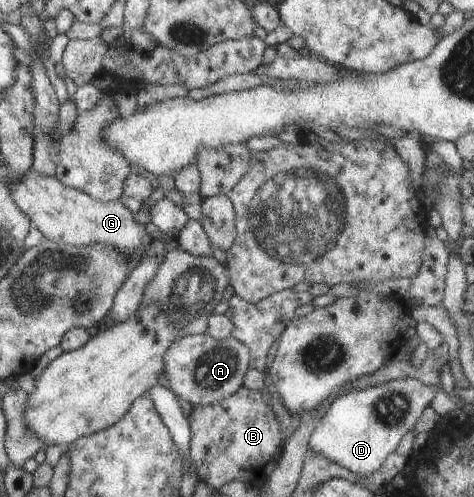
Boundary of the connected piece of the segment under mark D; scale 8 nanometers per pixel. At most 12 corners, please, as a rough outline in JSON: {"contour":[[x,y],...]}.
{"contour":[[414,377],[330,401],[309,450],[372,476],[435,394]]}

